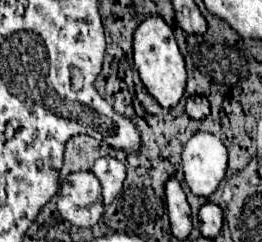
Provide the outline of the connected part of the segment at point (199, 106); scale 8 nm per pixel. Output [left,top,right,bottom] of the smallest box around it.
[186,96,210,120]

